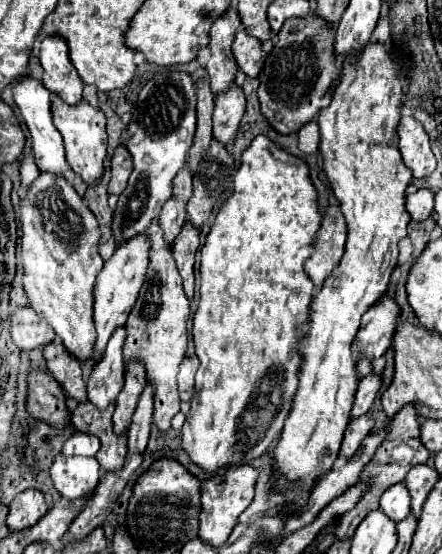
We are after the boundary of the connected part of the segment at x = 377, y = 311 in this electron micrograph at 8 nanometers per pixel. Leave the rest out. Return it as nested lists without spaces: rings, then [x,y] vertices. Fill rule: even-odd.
[[[382,297],[364,315],[358,337],[354,341],[354,353],[360,357],[380,357],[392,345],[392,337],[398,325],[400,305],[392,297]]]

